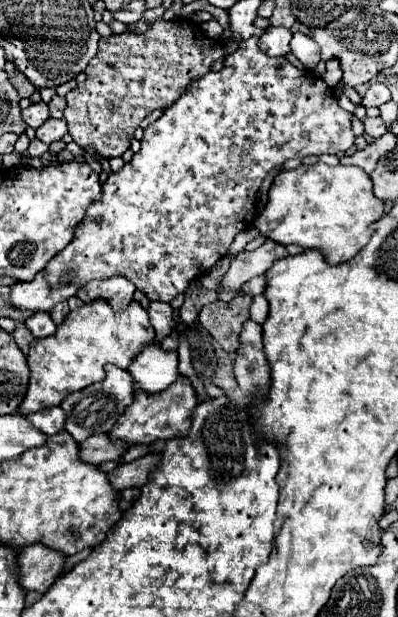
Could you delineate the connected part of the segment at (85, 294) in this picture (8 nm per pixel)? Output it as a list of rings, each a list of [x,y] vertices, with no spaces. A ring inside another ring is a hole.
[[[114,275],[110,279],[96,279],[86,283],[86,287],[82,287],[76,295],[88,303],[90,299],[108,299],[112,303],[112,307],[116,311],[124,309],[134,295],[136,287],[134,283],[130,283],[130,279],[122,277],[122,275]]]

